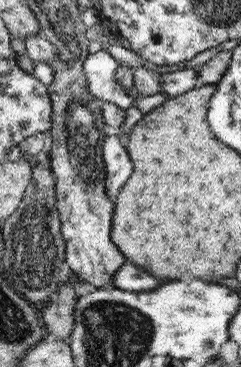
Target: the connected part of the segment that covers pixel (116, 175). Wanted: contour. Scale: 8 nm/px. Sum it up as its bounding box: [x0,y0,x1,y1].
[104,135,133,202]

